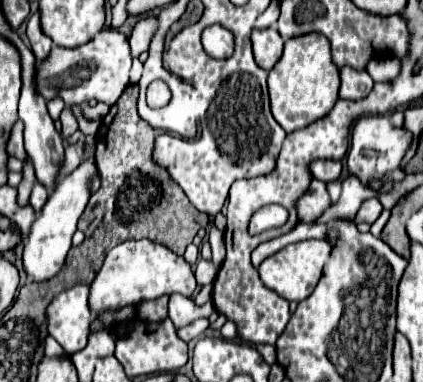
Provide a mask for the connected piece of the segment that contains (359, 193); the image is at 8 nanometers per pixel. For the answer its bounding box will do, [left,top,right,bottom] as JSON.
[322,177,393,221]

